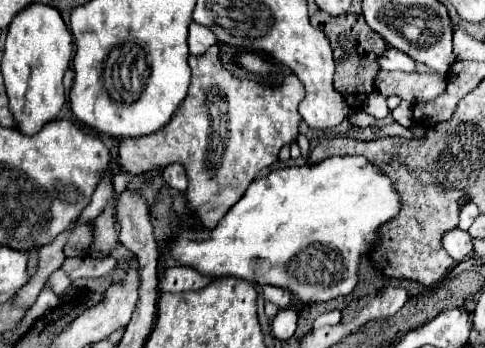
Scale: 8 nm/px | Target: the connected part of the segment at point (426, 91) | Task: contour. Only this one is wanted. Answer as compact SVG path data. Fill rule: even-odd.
M379 71L375 89L389 97L397 95L409 103L433 101L445 91L447 77L437 73L401 73L401 71Z

